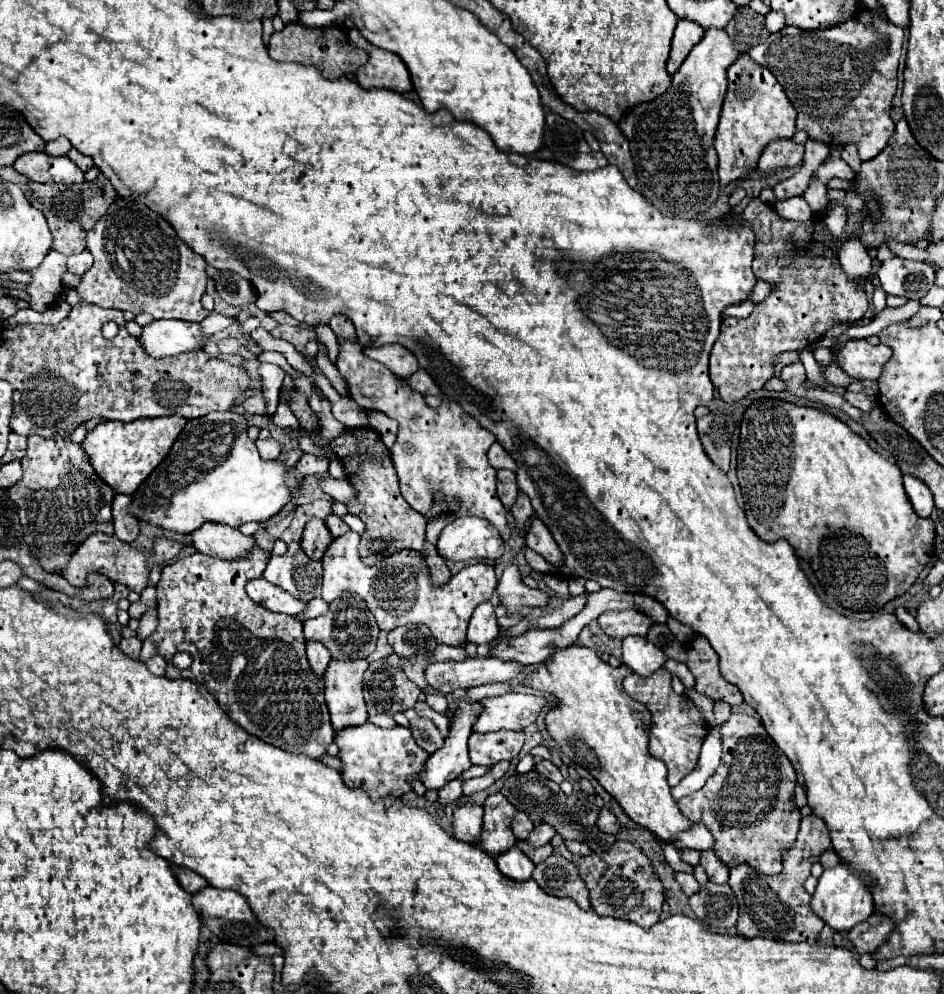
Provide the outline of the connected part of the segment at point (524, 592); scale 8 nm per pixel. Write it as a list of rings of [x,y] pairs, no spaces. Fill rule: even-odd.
[[[507,566],[505,568],[505,572],[501,576],[501,582],[497,586],[497,592],[499,592],[499,598],[501,598],[503,606],[509,612],[517,612],[523,606],[543,608],[549,602],[549,596],[545,592],[531,590],[531,588],[527,588],[523,584],[523,580],[519,576],[519,570],[515,566]]]

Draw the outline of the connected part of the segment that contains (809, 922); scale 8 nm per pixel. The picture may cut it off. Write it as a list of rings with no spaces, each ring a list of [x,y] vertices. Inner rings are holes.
[[[811,814],[803,818],[797,840],[783,850],[783,872],[777,876],[763,876],[749,866],[731,868],[729,886],[739,902],[739,922],[737,934],[745,938],[775,938],[781,942],[817,942],[825,922],[813,914],[809,902],[811,896],[805,892],[803,882],[811,874],[811,866],[819,860],[819,856],[831,848],[829,828],[825,822]]]

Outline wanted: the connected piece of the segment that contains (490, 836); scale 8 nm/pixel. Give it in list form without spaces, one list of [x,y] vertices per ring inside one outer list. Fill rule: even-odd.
[[[499,792],[487,797],[483,810],[483,834],[475,846],[497,858],[499,852],[517,842],[511,832],[511,820],[517,814],[517,808]]]

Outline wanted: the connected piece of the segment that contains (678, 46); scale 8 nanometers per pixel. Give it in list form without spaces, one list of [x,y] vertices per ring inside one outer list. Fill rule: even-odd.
[[[679,20],[675,34],[673,34],[673,42],[671,42],[671,54],[667,60],[667,72],[673,76],[679,68],[679,64],[689,56],[691,48],[695,44],[701,42],[701,36],[705,34],[705,30],[689,20]]]

